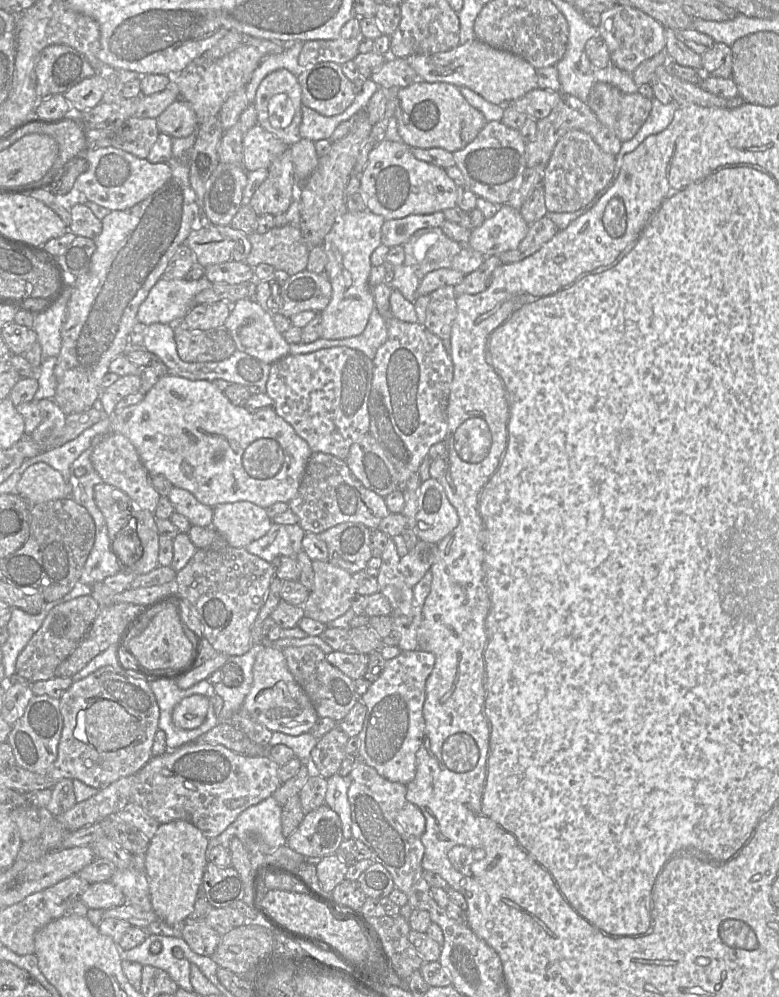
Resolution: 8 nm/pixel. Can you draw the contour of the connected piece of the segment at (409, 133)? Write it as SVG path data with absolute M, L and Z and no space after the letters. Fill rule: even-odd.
M423 80L399 90L394 117L405 145L422 149L443 148L451 153L473 141L487 123L484 115L467 102L459 87L446 82Z

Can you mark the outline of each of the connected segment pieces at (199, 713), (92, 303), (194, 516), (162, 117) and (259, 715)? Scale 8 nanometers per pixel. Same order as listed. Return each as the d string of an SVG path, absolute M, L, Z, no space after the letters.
M199 694L183 698L173 710L173 723L185 730L199 727L206 719L209 702L208 697Z
M189 155L187 159L178 159L172 157L168 161L171 167L171 177L170 179L156 192L152 195L139 202L135 206L127 210L113 210L105 218L102 219L102 231L101 233L93 239L96 244L96 250L91 257L90 266L86 273L78 276L74 283L73 293L68 302L68 307L66 310L65 321L61 327L61 338L62 345L60 354L57 357L57 364L54 368L54 375L57 381L56 393L53 400L59 406L59 408L64 412L65 415L81 413L89 410L90 408L97 406L100 394L101 394L101 382L103 377L109 372L110 363L119 355L128 352L129 347L129 336L133 330L134 325L138 322L137 314L141 303L146 299L151 288L157 283L157 281L162 278L168 263L177 248L186 243L187 237L189 236L192 229L196 228L199 222L205 222L202 217L202 211L197 204L196 194L190 184L190 164Z
M173 486L167 497L174 510L185 516L191 525L212 526L213 508L199 502L189 491Z
M178 98L170 104L157 118L157 127L161 133L173 138L195 135L198 128L197 116L191 105Z
M271 646L264 647L256 656L253 683L242 709L270 731L290 736L309 732L319 718L309 697L289 671L282 650Z

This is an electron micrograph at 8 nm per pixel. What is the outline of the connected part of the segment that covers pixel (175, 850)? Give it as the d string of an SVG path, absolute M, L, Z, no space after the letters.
M176 820L160 824L145 854L145 871L153 911L170 926L180 927L194 910L207 864L209 840L196 826Z

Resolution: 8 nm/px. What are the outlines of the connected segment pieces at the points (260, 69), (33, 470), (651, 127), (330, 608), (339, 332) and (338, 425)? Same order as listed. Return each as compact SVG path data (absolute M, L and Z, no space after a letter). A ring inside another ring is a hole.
M302 41L286 42L285 49L278 54L272 54L266 57L253 72L252 78L246 86L246 95L249 104L253 104L256 98L257 89L261 81L270 73L287 69L297 77L304 71L298 63L298 56L302 49Z
M37 462L29 466L17 483L17 493L21 495L29 505L35 505L52 500L69 498L72 495L70 482L66 482L61 473L44 462Z
M655 97L651 100L651 103L651 112L645 123L631 140L622 142L620 151L615 156L616 161L612 176L614 181L619 174L624 156L637 148L648 136L660 133L665 130L671 123L674 117L674 113L678 107L678 105L673 102L673 100L671 103L663 104Z
M313 560L312 568L314 584L302 606L304 616L328 625L351 609L354 579L328 560Z
M369 210L363 212L349 212L337 219L331 230L325 236L323 248L327 255L325 272L332 285L332 297L328 306L321 311L321 333L323 339L342 339L360 335L366 328L375 300L372 288L369 285L369 276L372 269L371 254L381 243L381 228L386 219L382 215L374 214Z
M335 346L307 354L288 354L271 364L266 394L273 400L273 409L304 439L311 451L323 452L345 460L353 443L369 433L369 395L373 381L373 360L363 352Z

